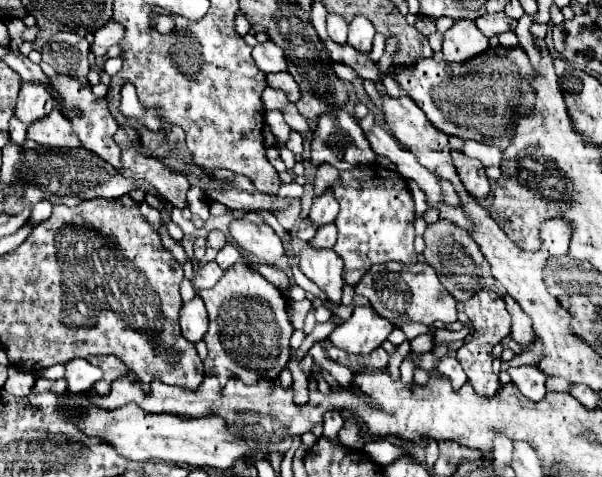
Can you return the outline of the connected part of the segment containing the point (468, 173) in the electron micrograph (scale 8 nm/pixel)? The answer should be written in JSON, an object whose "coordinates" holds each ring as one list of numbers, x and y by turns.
{"coordinates":[[464,156,454,158,458,176,464,184,464,188,474,196,474,198,486,198,490,194,490,182,484,172,484,166,478,160,470,160]]}

